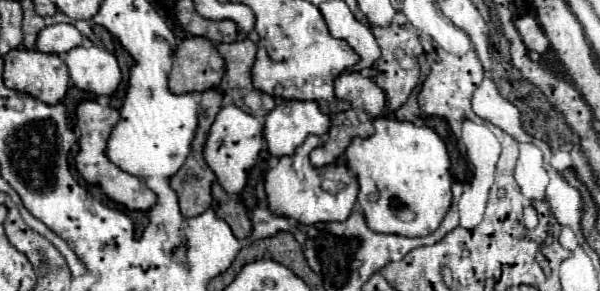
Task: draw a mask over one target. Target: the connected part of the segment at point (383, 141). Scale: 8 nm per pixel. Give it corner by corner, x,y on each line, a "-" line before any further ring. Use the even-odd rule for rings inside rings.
376,117
374,129
374,135
366,139
354,137
346,149
348,167
358,177
360,183
358,203
362,205
368,227
376,233
396,233
404,237
424,237
434,233
452,203
452,175
446,143
434,129
414,125
410,121

